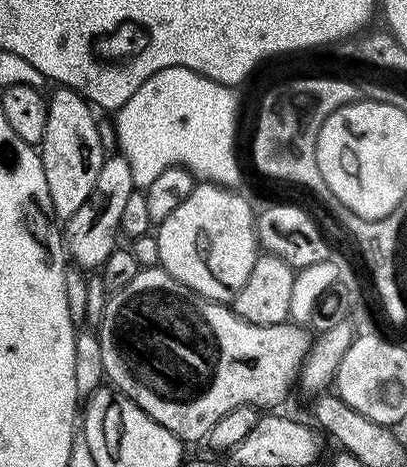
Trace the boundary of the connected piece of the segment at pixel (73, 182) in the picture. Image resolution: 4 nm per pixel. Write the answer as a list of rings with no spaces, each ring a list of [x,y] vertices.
[[[58,87],[48,95],[48,123],[44,125],[44,137],[40,154],[44,165],[44,177],[48,181],[48,193],[52,197],[52,209],[59,220],[65,221],[88,201],[96,177],[100,177],[100,165],[104,158],[102,135],[91,104],[81,95],[66,87]]]

